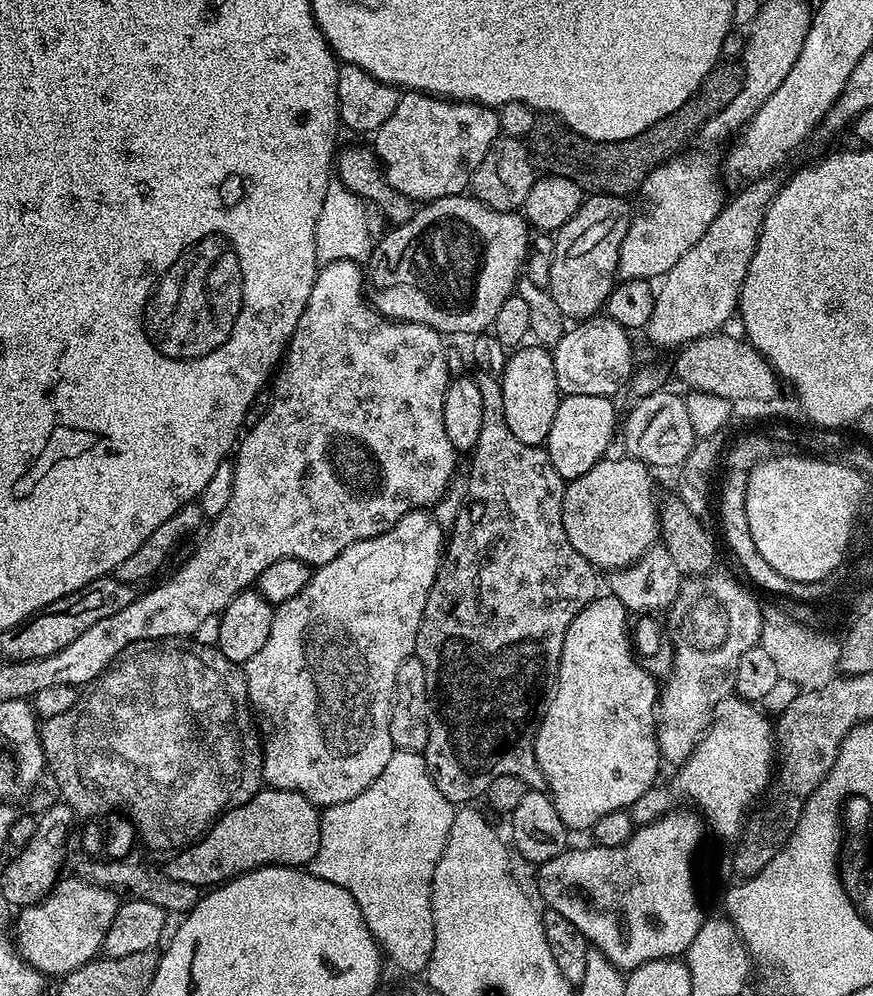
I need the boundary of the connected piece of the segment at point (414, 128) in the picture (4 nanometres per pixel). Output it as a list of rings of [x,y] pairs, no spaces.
[[[405,91],[401,95],[398,106],[386,122],[374,133],[374,151],[380,158],[384,177],[402,194],[409,196],[414,202],[427,202],[459,196],[471,185],[472,176],[478,170],[482,158],[486,158],[486,150],[501,135],[500,117],[493,109],[471,102],[445,100],[438,96],[429,96],[426,92]]]

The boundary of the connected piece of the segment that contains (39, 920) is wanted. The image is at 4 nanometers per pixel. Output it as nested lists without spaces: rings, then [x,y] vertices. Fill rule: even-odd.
[[[61,879],[37,904],[21,907],[14,920],[14,939],[21,958],[48,978],[63,978],[97,959],[97,946],[103,945],[106,930],[110,930],[114,914],[122,907],[121,897],[113,889],[79,879]]]

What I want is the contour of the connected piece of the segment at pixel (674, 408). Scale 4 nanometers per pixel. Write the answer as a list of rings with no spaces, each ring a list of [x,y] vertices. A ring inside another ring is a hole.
[[[657,390],[639,397],[640,401],[622,420],[622,436],[624,432],[624,448],[629,457],[640,460],[653,470],[659,468],[679,469],[684,459],[690,454],[697,442],[693,426],[690,426],[689,415],[686,414],[684,396],[675,396],[672,392]]]

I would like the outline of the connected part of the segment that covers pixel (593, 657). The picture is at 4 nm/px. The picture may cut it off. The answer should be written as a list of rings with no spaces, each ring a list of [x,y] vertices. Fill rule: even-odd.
[[[600,594],[576,615],[574,622],[570,622],[570,626],[566,630],[566,638],[562,642],[562,658],[556,675],[554,691],[549,699],[548,707],[544,709],[544,718],[536,728],[536,761],[544,775],[547,791],[558,810],[558,818],[562,818],[562,822],[569,830],[576,830],[576,828],[590,830],[598,822],[598,818],[603,818],[605,814],[610,814],[619,808],[631,809],[632,804],[638,802],[638,798],[642,798],[642,794],[649,792],[657,783],[656,775],[660,772],[660,764],[662,765],[660,740],[656,737],[658,680],[634,655],[634,644],[630,639],[630,632],[628,636],[628,619],[630,619],[630,613],[627,608],[622,606],[622,602],[618,602],[618,598],[614,598],[610,594]]]

